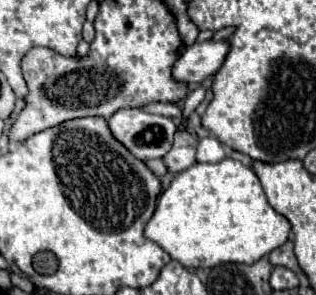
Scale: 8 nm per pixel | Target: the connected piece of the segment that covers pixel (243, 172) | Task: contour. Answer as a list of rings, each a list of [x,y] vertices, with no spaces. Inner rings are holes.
[[[229,157],[219,163],[195,163],[189,169],[177,173],[163,195],[159,195],[157,211],[145,227],[145,237],[163,247],[171,255],[171,259],[177,259],[187,269],[215,267],[221,263],[253,265],[255,261],[283,245],[289,239],[289,233],[291,223],[269,205],[253,169]]]

